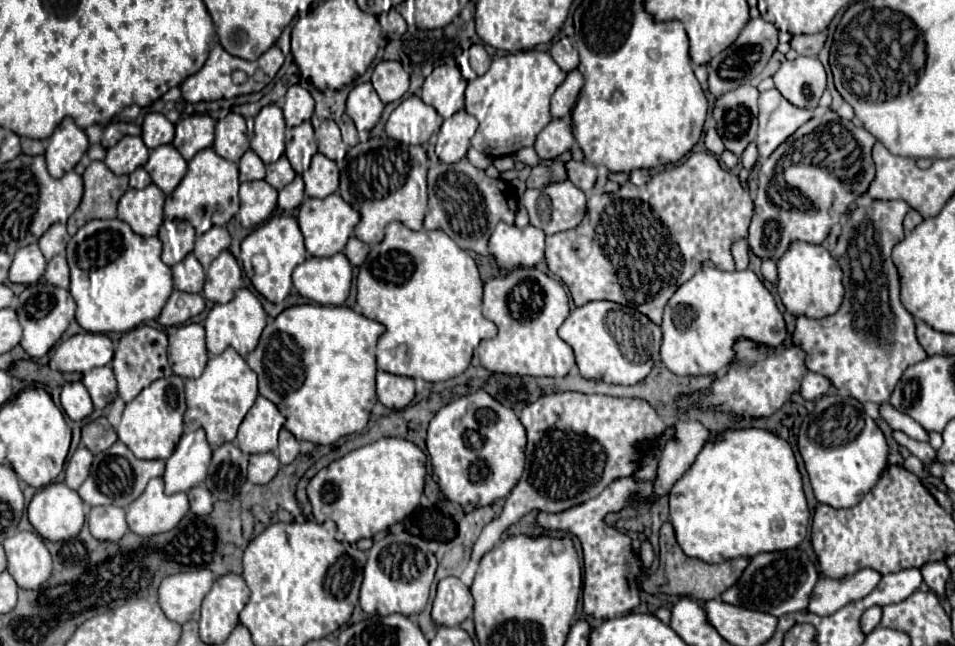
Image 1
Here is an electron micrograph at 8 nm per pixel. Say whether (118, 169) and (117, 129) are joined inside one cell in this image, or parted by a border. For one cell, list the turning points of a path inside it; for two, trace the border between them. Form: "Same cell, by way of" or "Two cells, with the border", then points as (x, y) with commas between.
Two cells, with the border (107, 150), (110, 146), (115, 146), (122, 138), (125, 138), (127, 135), (140, 136)

